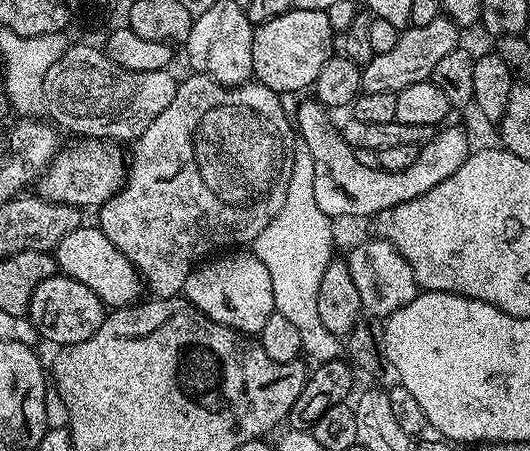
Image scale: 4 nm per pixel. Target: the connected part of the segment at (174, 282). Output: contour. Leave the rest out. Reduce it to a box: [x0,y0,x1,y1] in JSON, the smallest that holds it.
[98,74,290,297]

